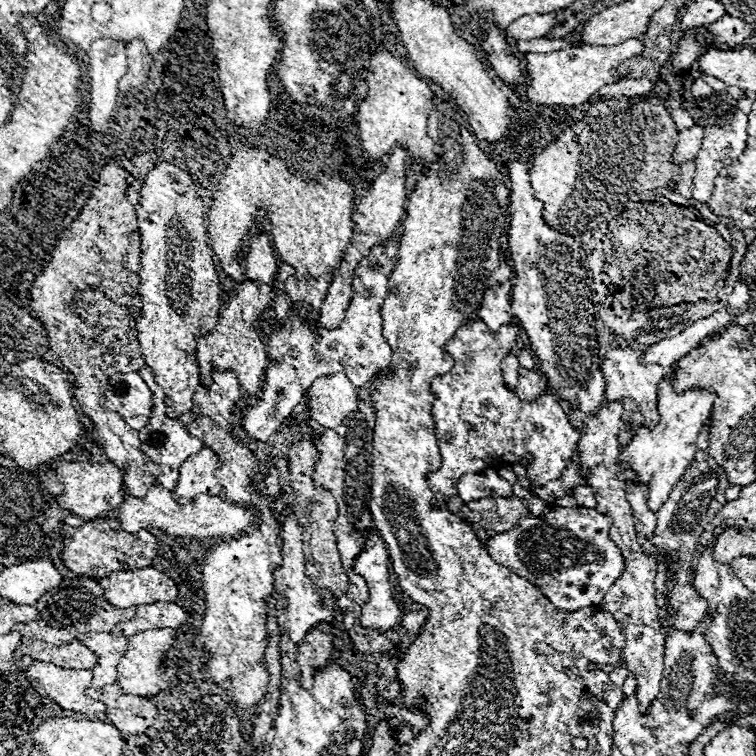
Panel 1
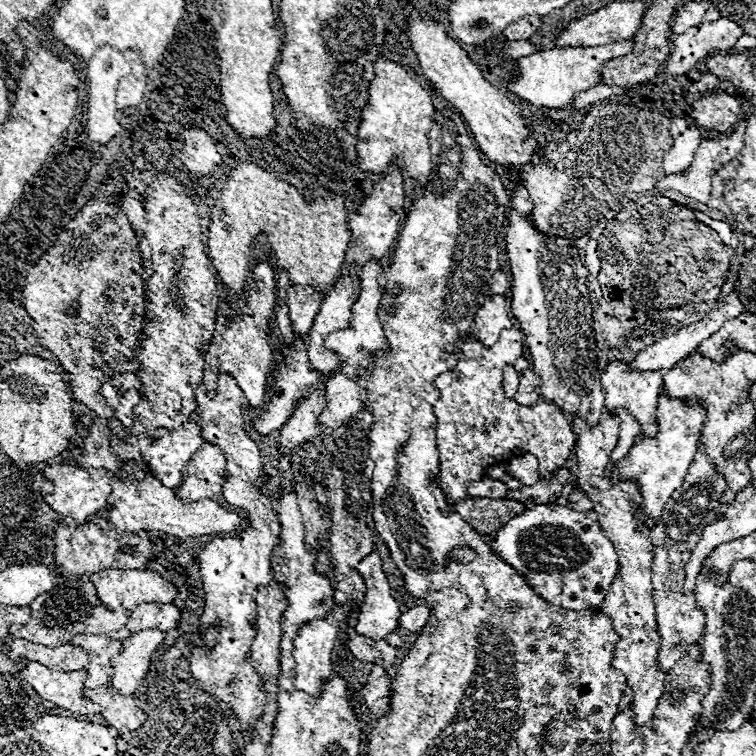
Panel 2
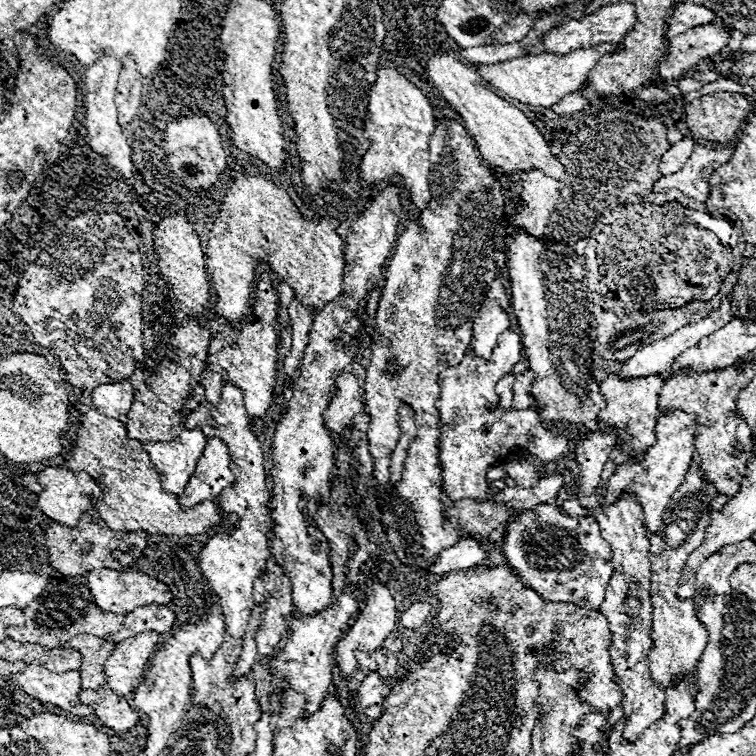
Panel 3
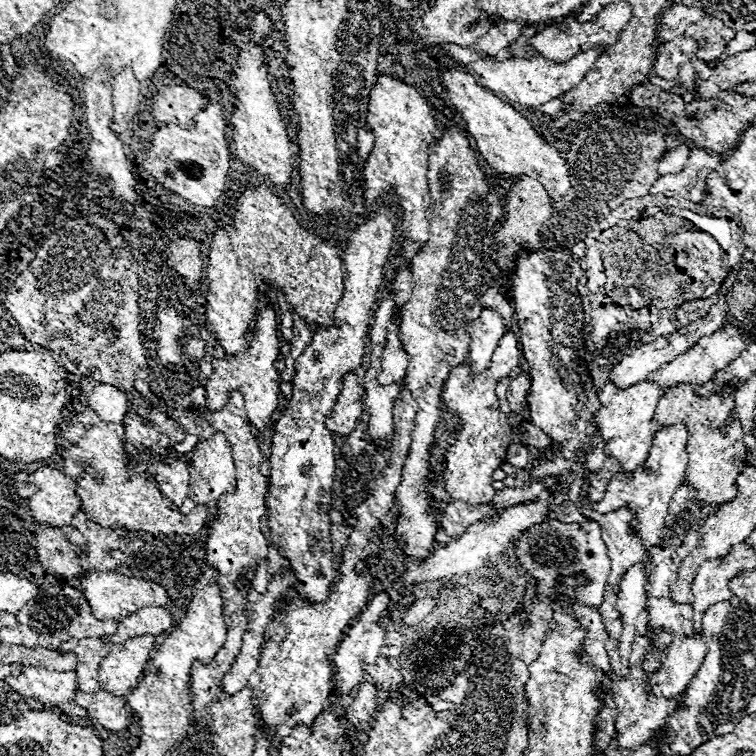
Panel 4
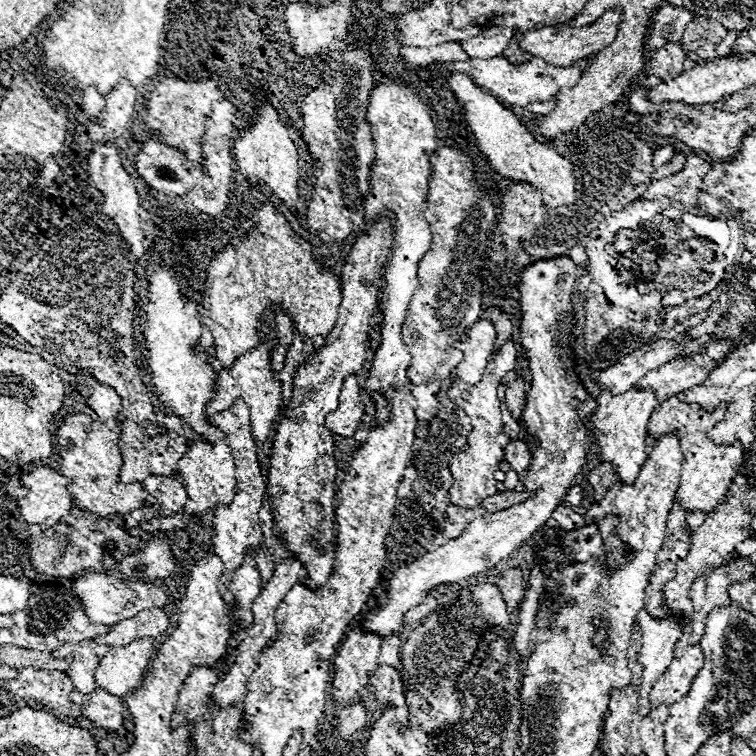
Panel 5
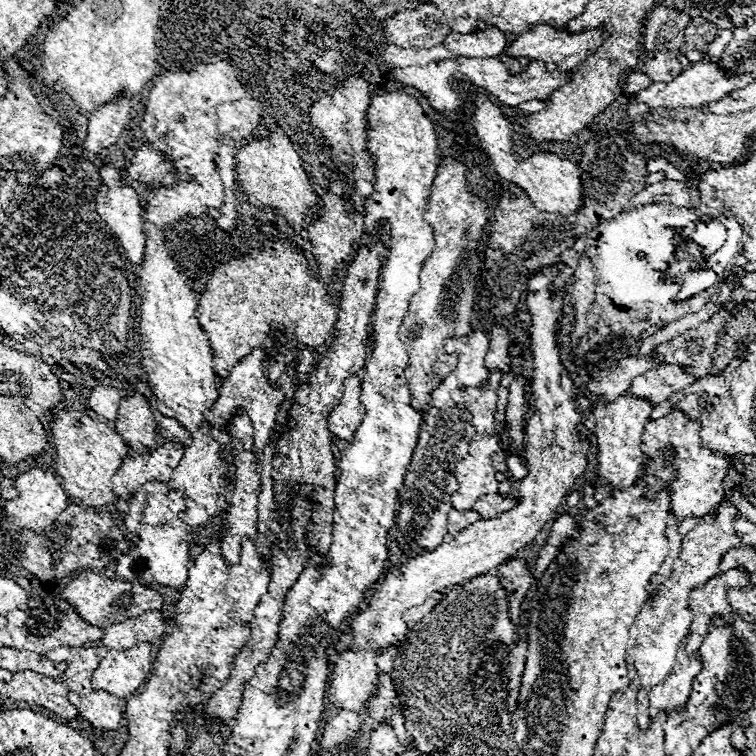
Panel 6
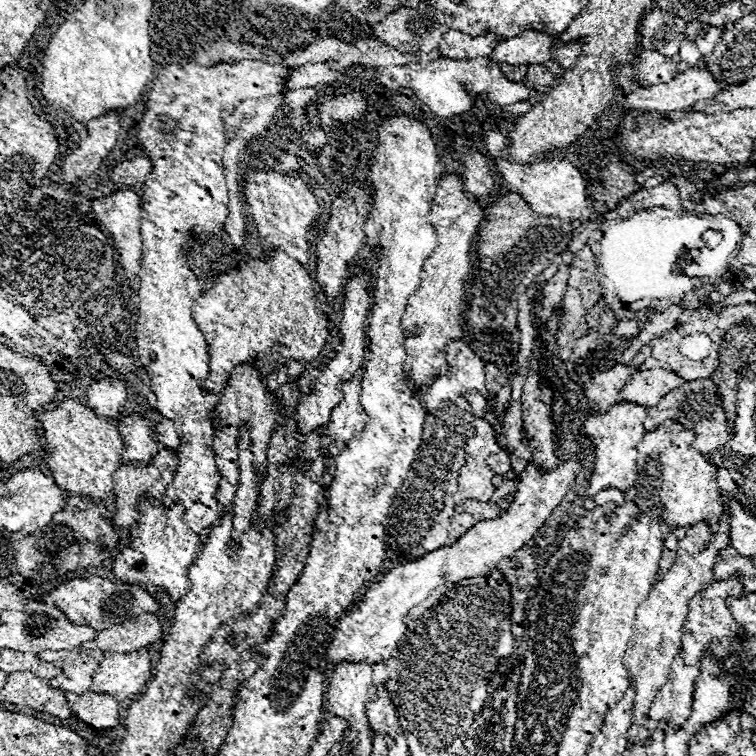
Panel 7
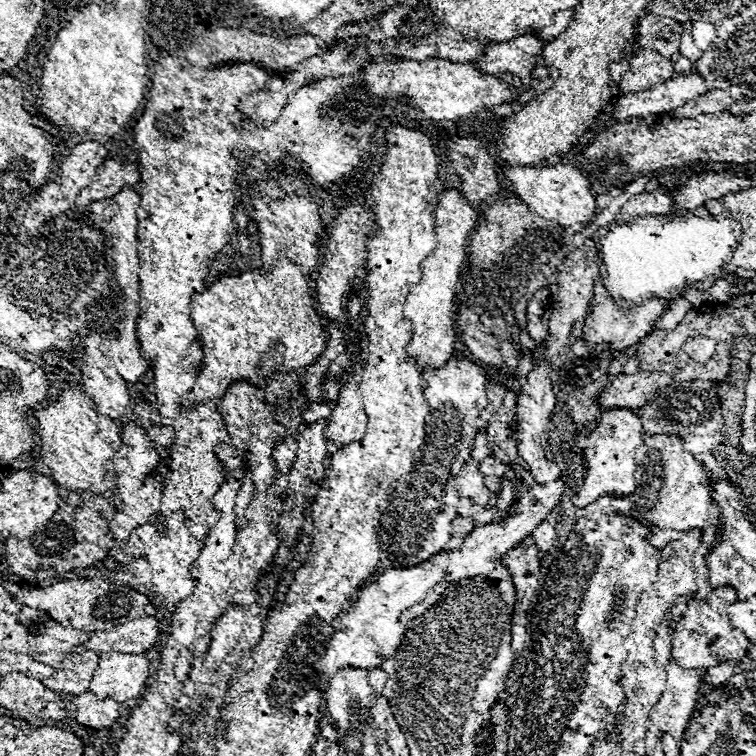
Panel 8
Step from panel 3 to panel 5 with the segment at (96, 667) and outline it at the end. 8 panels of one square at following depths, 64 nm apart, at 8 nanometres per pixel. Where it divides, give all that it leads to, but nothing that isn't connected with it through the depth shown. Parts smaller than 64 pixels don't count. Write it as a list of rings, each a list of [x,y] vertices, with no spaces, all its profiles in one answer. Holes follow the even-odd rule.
[[[84,640],[80,644],[68,642],[68,644],[60,646],[58,650],[54,650],[54,654],[56,654],[56,658],[66,658],[66,656],[74,658],[74,662],[66,674],[72,678],[78,692],[90,694],[98,688],[96,680],[94,680],[94,672],[96,672],[98,662],[104,658],[104,654],[108,654],[108,650],[110,648],[104,644],[98,644],[94,640]]]

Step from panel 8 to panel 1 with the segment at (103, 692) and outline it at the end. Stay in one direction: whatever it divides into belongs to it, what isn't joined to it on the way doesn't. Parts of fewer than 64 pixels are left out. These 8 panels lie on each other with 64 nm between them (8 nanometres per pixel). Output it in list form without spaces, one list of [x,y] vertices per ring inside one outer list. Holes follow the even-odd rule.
[[[162,628],[162,630],[146,630],[142,634],[134,634],[128,638],[128,650],[120,658],[118,664],[118,686],[126,694],[136,694],[136,696],[154,696],[160,692],[168,692],[174,686],[180,684],[180,672],[182,666],[188,662],[184,658],[172,656],[172,664],[164,666],[164,658],[174,646],[178,644],[178,634],[172,628]]]

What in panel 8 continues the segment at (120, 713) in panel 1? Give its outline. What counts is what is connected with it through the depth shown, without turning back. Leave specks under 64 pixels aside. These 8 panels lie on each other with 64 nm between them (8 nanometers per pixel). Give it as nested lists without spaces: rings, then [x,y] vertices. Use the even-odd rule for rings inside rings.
[[[84,692],[80,696],[74,694],[60,694],[60,698],[66,702],[70,710],[74,710],[74,716],[80,724],[90,728],[110,727],[119,718],[119,704],[114,698],[96,698],[92,692]]]

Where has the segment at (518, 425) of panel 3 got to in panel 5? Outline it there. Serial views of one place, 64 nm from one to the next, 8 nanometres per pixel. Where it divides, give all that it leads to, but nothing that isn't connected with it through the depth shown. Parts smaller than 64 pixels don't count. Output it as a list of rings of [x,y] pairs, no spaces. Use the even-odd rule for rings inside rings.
[[[506,340],[502,344],[502,348],[498,350],[498,354],[494,356],[494,360],[488,364],[486,374],[492,376],[484,376],[478,384],[468,386],[466,382],[454,380],[454,384],[448,390],[448,398],[450,402],[454,402],[456,406],[460,406],[466,416],[470,416],[472,420],[472,430],[468,434],[466,444],[454,454],[454,458],[450,460],[450,474],[452,474],[452,488],[450,488],[450,502],[458,504],[458,506],[478,506],[482,498],[494,496],[496,490],[496,480],[492,478],[494,472],[500,468],[500,462],[504,460],[504,446],[510,442],[510,438],[502,432],[502,418],[500,418],[500,402],[496,400],[496,376],[502,380],[502,376],[506,372],[516,368],[516,346],[514,340]]]

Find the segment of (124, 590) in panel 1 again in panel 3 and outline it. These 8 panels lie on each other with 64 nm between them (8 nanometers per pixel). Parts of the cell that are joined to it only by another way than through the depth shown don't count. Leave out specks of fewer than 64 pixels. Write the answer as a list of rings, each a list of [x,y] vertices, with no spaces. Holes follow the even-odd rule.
[[[98,568],[88,572],[88,588],[94,596],[96,606],[102,612],[132,612],[136,606],[148,606],[148,604],[170,604],[172,600],[172,592],[168,590],[168,586],[148,574],[142,572],[122,572],[122,570],[110,570],[110,568]]]

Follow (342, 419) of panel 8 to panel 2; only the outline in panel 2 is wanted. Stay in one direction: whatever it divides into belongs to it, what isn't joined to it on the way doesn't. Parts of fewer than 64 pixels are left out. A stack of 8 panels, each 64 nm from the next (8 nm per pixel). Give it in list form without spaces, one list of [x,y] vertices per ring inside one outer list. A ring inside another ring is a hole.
[[[334,374],[324,386],[326,406],[318,416],[318,422],[326,428],[340,428],[352,414],[356,414],[362,406],[360,402],[360,386],[350,380],[346,374]]]

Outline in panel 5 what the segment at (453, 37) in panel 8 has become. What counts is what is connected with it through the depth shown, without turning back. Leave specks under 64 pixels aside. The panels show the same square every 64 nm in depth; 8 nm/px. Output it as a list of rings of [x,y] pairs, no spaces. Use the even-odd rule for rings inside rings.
[[[488,26],[484,34],[460,42],[460,46],[466,50],[470,58],[494,58],[502,54],[502,50],[510,44],[514,34],[516,30],[506,26]]]

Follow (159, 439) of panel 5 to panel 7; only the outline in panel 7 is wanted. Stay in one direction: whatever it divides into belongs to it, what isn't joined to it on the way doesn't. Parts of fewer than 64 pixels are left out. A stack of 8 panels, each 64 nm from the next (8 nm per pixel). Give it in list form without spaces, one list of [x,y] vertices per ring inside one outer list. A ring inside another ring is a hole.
[[[162,448],[158,450],[156,458],[152,458],[150,464],[142,466],[142,464],[128,464],[128,466],[122,466],[114,472],[114,496],[116,496],[116,514],[112,518],[112,524],[114,528],[122,530],[122,528],[128,528],[134,520],[138,520],[138,512],[136,512],[136,502],[140,500],[142,494],[146,496],[154,496],[156,500],[162,498],[166,486],[172,482],[172,474],[178,466],[178,454],[176,450],[172,448]]]

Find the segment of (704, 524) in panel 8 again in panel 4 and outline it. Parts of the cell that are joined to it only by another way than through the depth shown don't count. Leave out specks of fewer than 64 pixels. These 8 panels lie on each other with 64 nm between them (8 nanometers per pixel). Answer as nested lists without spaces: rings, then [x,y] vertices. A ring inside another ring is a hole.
[[[672,386],[660,396],[656,408],[656,422],[662,424],[680,424],[684,422],[690,430],[688,436],[688,468],[686,482],[690,482],[698,490],[698,502],[704,504],[722,504],[736,496],[736,478],[740,476],[746,460],[746,442],[744,428],[740,422],[732,420],[730,414],[734,410],[734,392],[736,386],[728,390],[720,390],[710,398],[700,398],[694,392],[696,386]]]

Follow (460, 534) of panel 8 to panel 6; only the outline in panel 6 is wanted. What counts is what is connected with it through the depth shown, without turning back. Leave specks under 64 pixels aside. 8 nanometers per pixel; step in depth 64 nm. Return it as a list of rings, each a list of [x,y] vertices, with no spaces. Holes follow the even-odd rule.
[[[452,508],[448,512],[448,536],[454,538],[460,530],[464,530],[468,524],[476,522],[478,518],[480,518],[480,514],[474,512],[474,510],[456,510],[456,508]]]

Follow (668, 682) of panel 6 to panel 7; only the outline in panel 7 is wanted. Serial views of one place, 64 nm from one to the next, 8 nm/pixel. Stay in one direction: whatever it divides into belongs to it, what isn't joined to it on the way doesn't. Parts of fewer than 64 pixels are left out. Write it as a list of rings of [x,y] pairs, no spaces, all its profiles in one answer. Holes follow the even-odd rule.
[[[676,656],[668,682],[656,692],[654,696],[654,704],[650,708],[650,718],[654,722],[658,720],[666,720],[666,722],[674,722],[676,726],[690,716],[692,710],[692,690],[694,690],[694,682],[696,676],[700,674],[700,670],[696,666],[686,666],[682,656]]]

